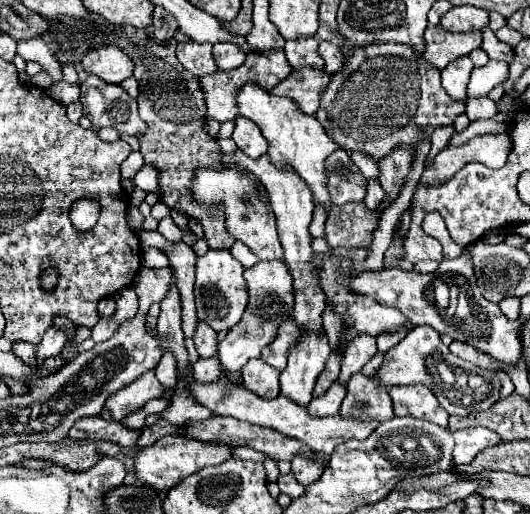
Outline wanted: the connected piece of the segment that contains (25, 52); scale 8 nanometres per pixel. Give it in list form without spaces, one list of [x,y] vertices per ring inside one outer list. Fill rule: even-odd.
[[[41,36],[29,38],[29,40],[19,40],[17,42],[17,54],[27,62],[41,64],[41,68],[47,70],[55,82],[61,80],[62,65],[53,58],[53,54],[49,52],[49,48]]]

